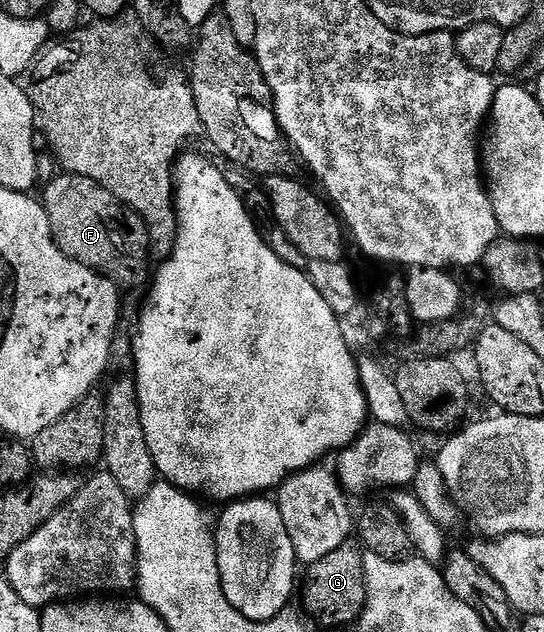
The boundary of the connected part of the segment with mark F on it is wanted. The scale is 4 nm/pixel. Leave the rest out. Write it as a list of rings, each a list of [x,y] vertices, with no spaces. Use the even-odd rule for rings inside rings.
[[[74,173],[58,174],[44,189],[43,204],[51,235],[63,255],[106,277],[122,290],[137,289],[150,280],[149,229],[134,209],[126,209],[99,183]]]

